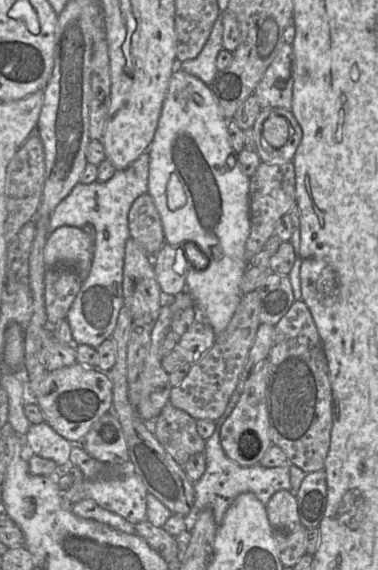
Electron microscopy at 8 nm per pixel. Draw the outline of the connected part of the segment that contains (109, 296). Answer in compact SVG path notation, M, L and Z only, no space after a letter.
M143 152L124 170L116 170L106 182L94 181L90 184L77 183L71 192L56 206L50 216L49 233L61 226L82 228L92 224L96 230L92 267L88 277L83 281L68 313L66 320L70 326L73 344L86 344L97 348L106 339L111 338L123 305L123 265L125 244L130 237L128 228L128 213L133 202L141 195L148 193L149 153Z

